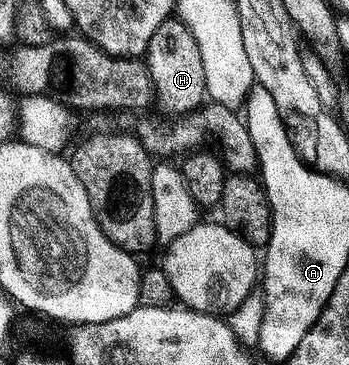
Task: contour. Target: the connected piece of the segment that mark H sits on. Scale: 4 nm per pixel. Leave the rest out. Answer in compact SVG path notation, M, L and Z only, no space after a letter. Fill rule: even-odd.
M170 19L154 31L146 54L148 73L156 88L155 104L160 105L168 119L179 119L196 112L205 104L208 97L206 87L206 63L202 63L202 51L198 51L198 39L179 19Z

